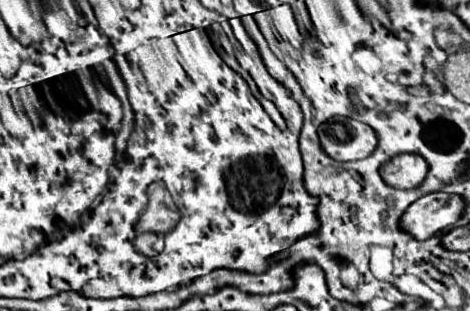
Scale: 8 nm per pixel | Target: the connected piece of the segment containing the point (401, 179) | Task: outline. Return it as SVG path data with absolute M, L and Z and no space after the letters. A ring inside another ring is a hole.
M401 153L381 167L381 177L385 177L385 183L397 189L419 187L421 181L427 177L427 173L429 163L415 153Z

